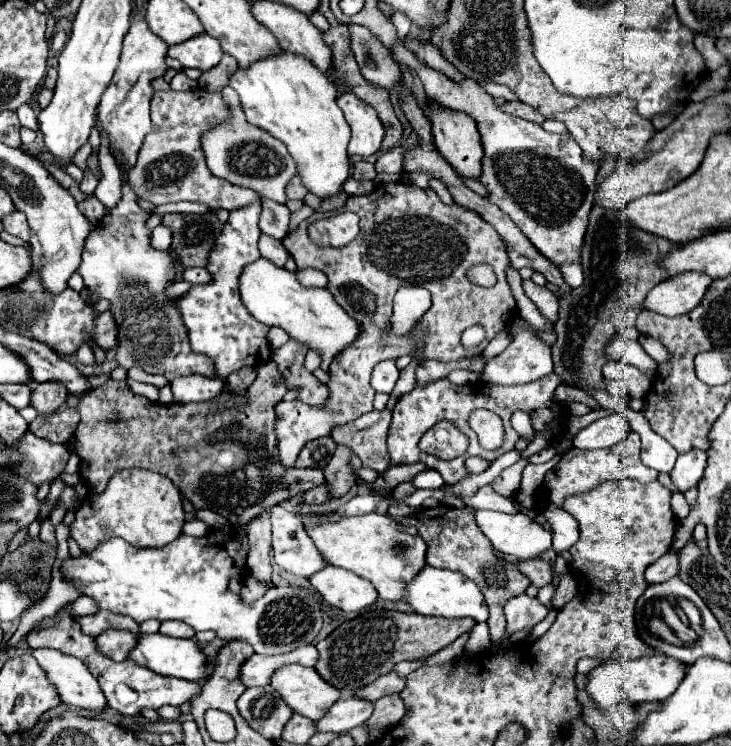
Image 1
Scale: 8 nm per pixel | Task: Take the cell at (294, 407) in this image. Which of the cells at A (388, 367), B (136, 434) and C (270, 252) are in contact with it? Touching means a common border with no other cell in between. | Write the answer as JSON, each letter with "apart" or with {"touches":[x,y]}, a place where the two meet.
{"A":{"touches":[371,372]},"B":{"touches":[276,440]},"C":{"touches":[284,246]}}

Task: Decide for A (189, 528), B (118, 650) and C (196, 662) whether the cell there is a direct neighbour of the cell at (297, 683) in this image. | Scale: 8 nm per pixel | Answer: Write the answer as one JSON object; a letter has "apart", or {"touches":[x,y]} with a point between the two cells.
{"A":"apart","B":"apart","C":"apart"}

